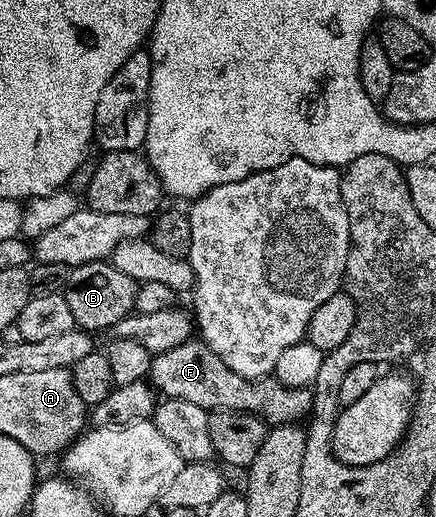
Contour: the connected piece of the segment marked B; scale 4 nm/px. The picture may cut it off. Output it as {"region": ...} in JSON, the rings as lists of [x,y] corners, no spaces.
{"region":[[[110,261],[90,262],[70,267],[67,283],[61,291],[69,312],[73,312],[76,327],[88,332],[110,331],[116,324],[135,310],[135,297],[139,286],[125,272],[111,265]]]}

